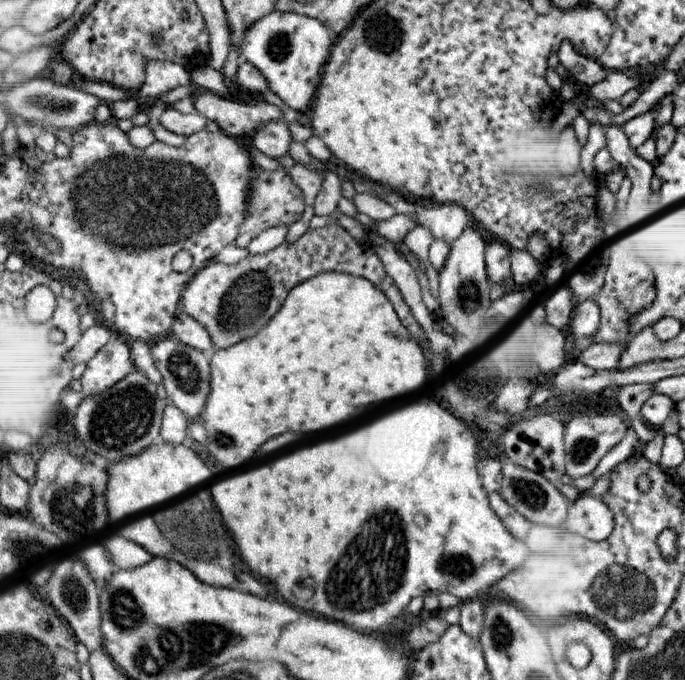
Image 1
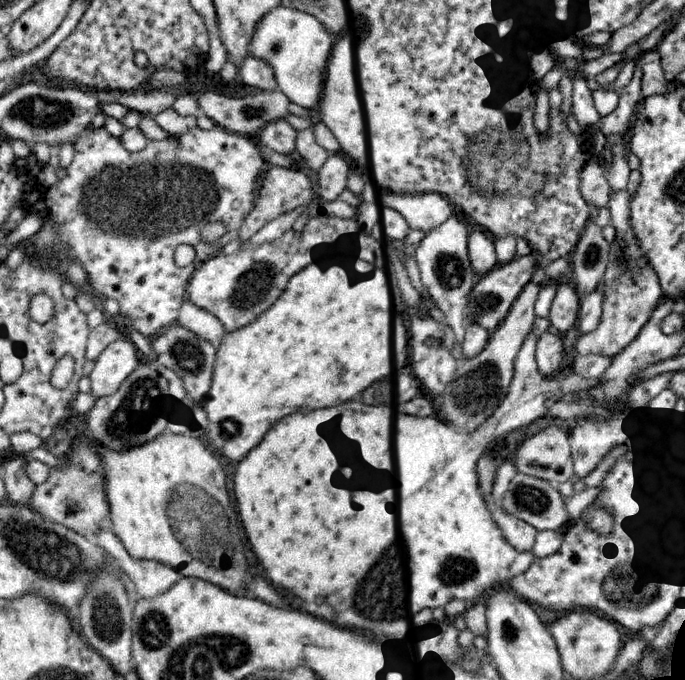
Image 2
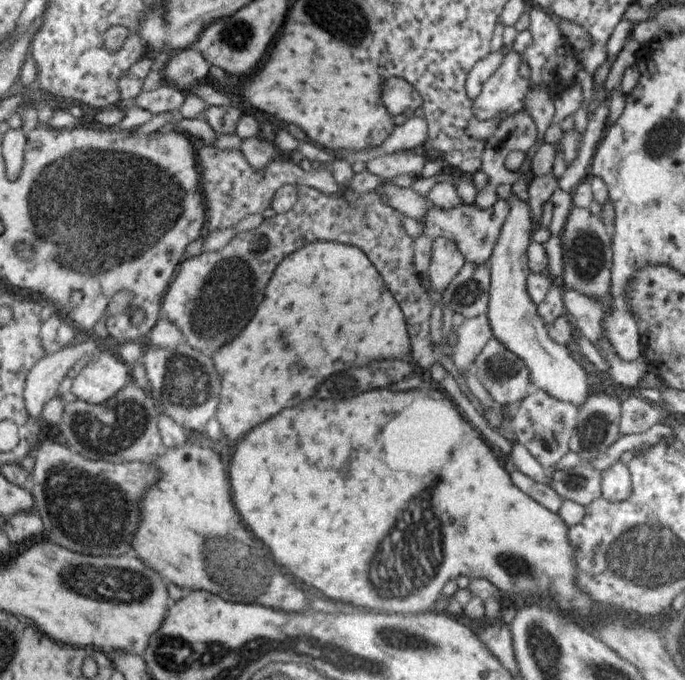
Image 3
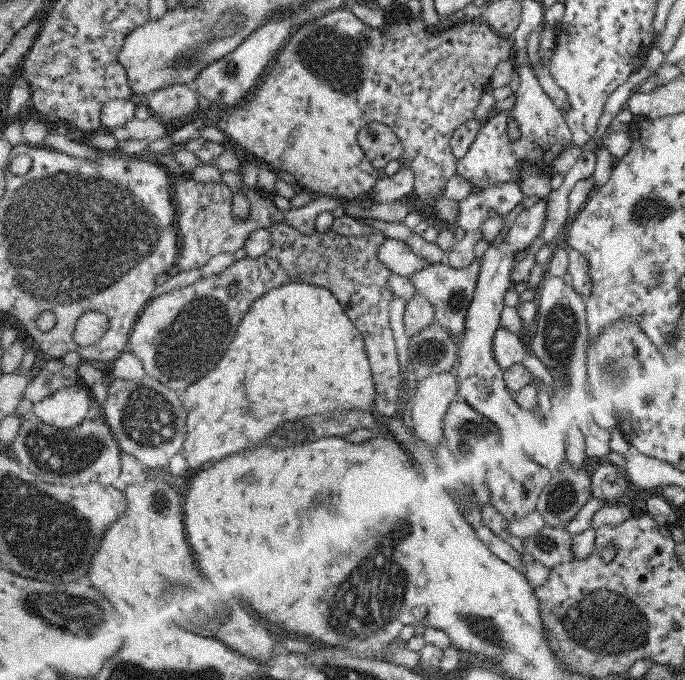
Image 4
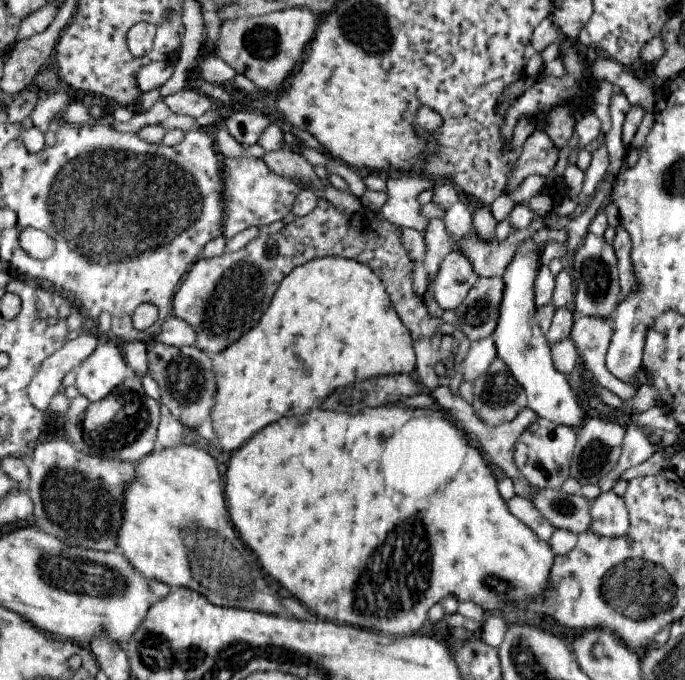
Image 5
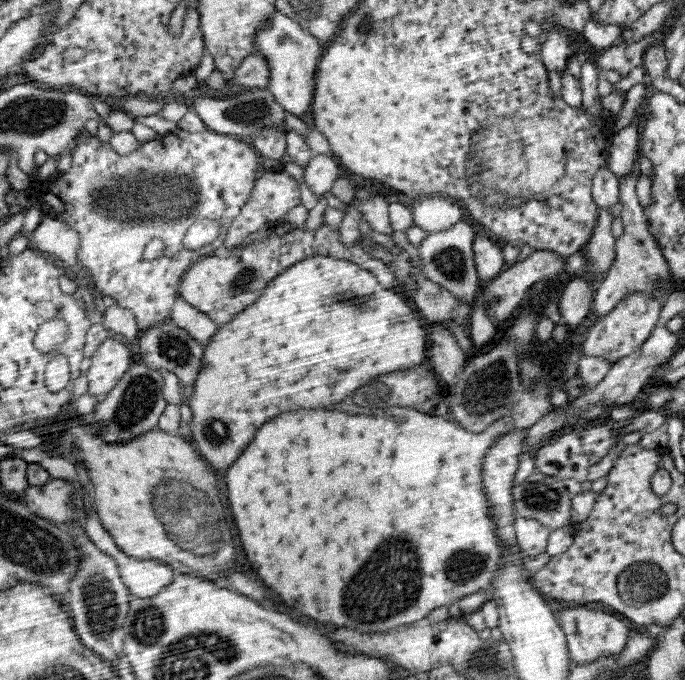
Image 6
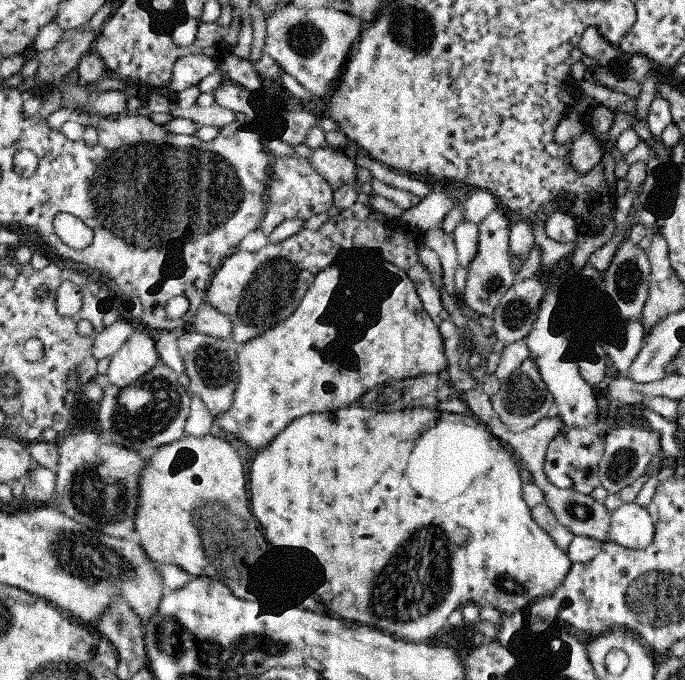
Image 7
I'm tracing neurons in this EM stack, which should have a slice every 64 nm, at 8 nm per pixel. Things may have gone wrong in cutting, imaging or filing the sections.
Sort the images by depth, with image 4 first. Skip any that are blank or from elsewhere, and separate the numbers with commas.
4, 3, 5, 7, 1, 2, 6

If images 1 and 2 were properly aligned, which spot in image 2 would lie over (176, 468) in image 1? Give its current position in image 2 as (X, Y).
(184, 460)

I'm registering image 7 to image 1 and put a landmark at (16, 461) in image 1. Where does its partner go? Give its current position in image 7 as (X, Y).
(43, 451)

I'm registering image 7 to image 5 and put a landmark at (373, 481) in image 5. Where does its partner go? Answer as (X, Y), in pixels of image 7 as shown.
(398, 482)

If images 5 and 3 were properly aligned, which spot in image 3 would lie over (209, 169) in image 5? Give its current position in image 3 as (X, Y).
(192, 165)

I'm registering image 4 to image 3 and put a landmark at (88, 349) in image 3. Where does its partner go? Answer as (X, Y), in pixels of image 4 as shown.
(54, 371)

